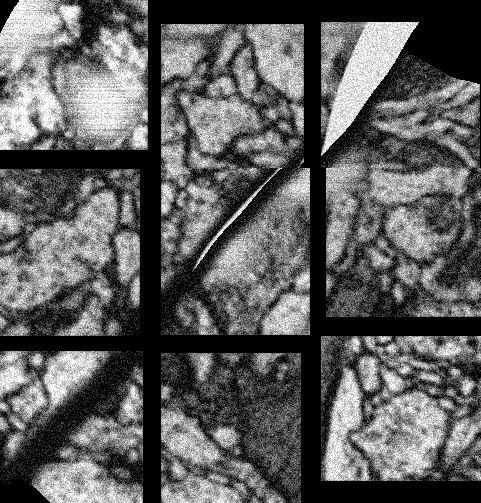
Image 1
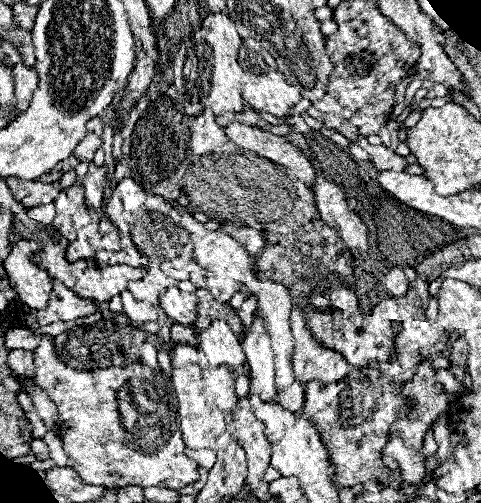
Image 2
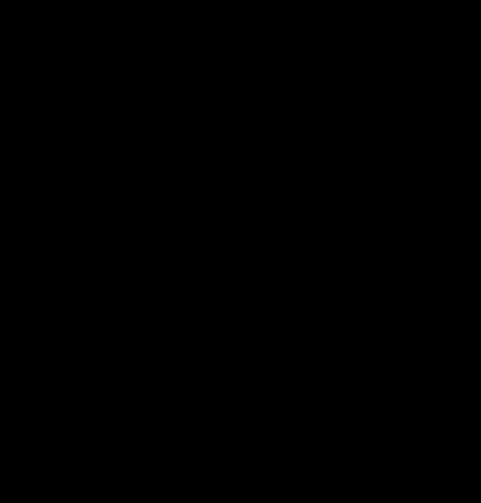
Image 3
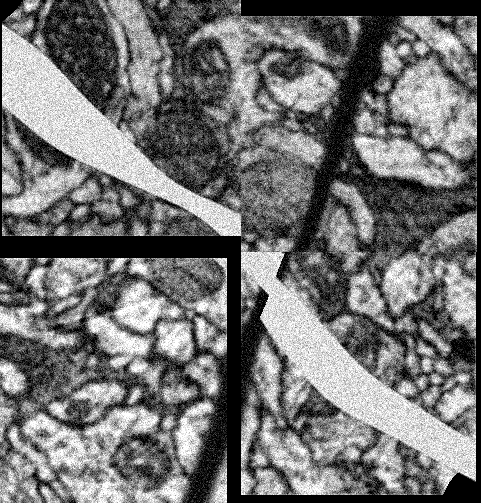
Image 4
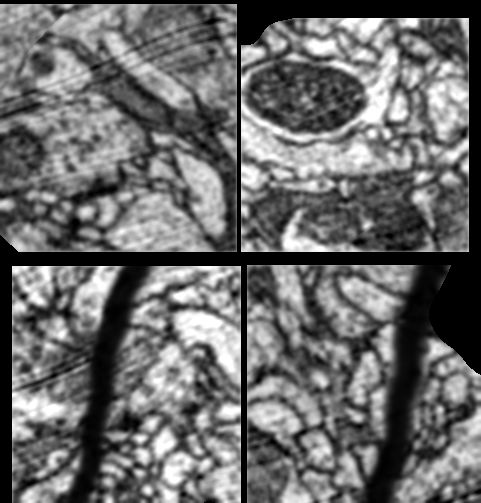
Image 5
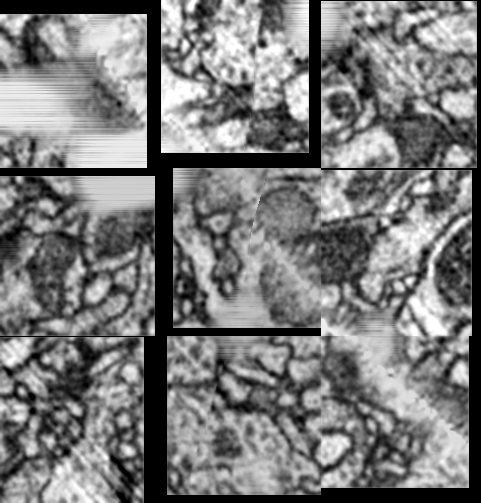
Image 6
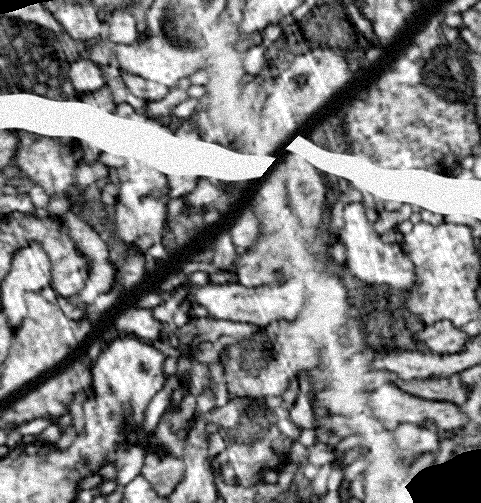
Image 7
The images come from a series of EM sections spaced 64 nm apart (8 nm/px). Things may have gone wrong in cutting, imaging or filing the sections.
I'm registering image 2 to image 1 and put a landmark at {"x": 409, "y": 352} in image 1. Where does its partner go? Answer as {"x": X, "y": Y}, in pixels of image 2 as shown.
{"x": 381, "y": 122}

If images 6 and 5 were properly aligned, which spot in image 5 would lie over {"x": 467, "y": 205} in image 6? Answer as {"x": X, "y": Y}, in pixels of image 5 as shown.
{"x": 280, "y": 139}

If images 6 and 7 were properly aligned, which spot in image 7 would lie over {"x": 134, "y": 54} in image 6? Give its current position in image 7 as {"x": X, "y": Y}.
{"x": 439, "y": 271}

